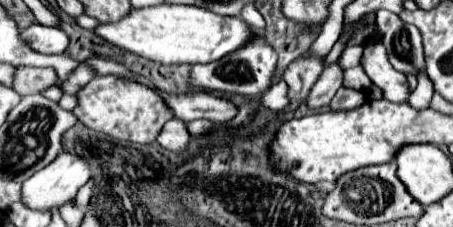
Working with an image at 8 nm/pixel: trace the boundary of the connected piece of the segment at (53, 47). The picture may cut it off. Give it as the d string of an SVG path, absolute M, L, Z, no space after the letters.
M31 24L25 30L21 30L21 38L33 46L33 50L41 54L61 54L65 52L69 38L59 28L49 28L43 24Z

